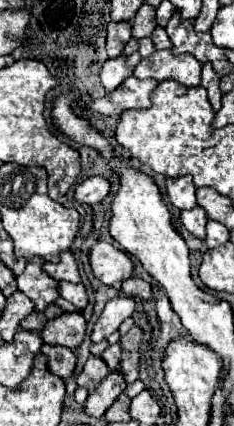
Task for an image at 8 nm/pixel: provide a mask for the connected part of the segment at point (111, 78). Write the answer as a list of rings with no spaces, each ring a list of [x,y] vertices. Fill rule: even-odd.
[[[130,54],[130,56],[118,56],[118,58],[108,58],[102,66],[100,78],[106,88],[106,92],[112,92],[118,84],[122,84],[128,76],[132,76],[136,64],[140,62],[140,54]]]

